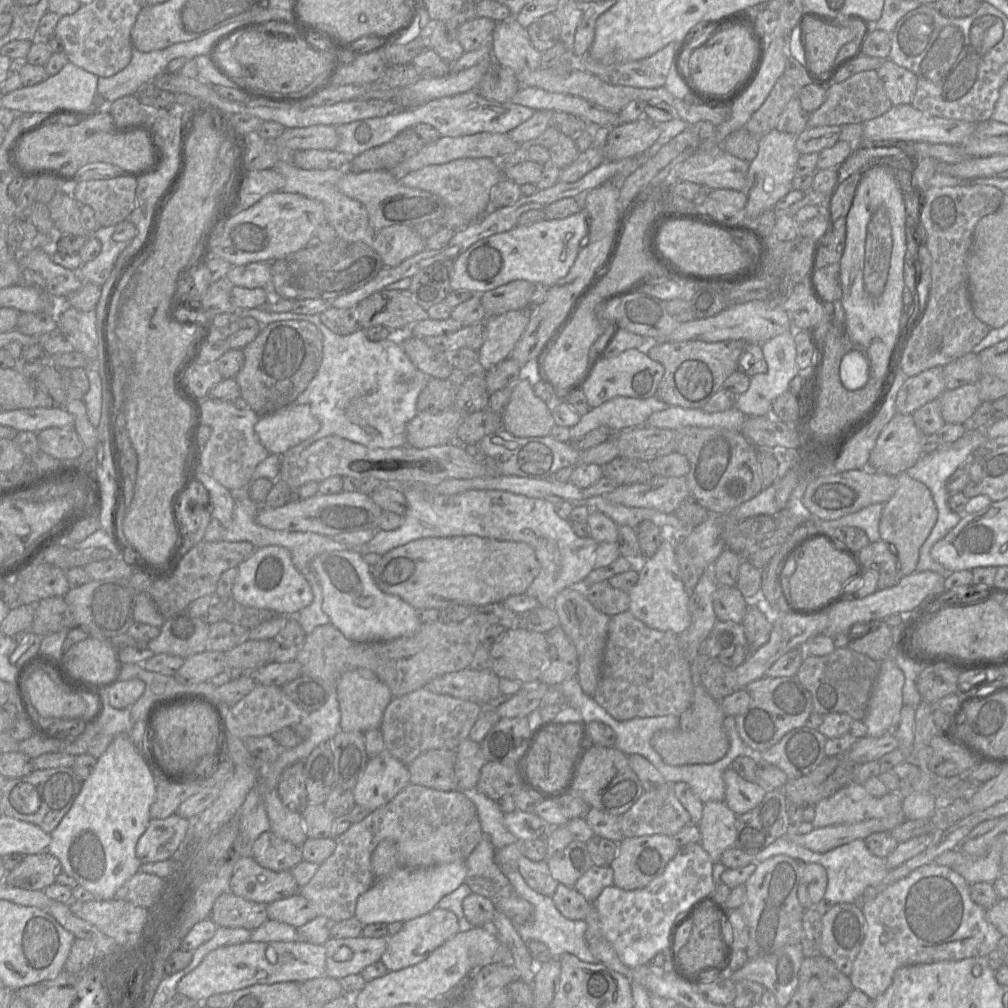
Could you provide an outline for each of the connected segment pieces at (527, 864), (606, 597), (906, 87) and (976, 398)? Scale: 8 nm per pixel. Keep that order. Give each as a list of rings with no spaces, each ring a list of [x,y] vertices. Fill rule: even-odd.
[[[521,856],[516,861],[516,868],[530,888],[541,895],[553,897],[559,883],[551,876],[545,860],[531,861]]]
[[[602,581],[584,587],[583,589],[587,599],[599,611],[612,617],[624,611],[630,606],[630,596],[621,589],[612,587],[607,581]]]
[[[889,58],[877,70],[892,105],[911,104],[917,89],[917,76]]]
[[[978,384],[946,389],[939,398],[941,414],[946,423],[963,424],[982,403]]]

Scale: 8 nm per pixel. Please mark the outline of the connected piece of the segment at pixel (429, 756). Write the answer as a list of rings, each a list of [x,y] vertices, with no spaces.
[[[455,750],[425,751],[407,765],[409,783],[437,791],[457,791],[459,787],[454,771],[455,761]]]

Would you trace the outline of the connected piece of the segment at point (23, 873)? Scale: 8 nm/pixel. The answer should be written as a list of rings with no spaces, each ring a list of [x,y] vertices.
[[[50,852],[26,855],[22,862],[6,873],[4,882],[24,890],[44,890],[56,883],[60,861]]]

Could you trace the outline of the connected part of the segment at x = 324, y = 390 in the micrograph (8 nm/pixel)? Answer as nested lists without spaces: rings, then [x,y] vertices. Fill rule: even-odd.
[[[239,308],[239,311],[241,312],[240,318],[247,317],[247,316],[254,317],[262,326],[266,326],[272,322],[281,321],[281,320],[304,320],[304,321],[309,321],[313,323],[314,325],[316,325],[321,331],[322,336],[323,336],[323,359],[322,359],[321,366],[317,374],[315,375],[315,377],[312,379],[312,381],[308,385],[308,387],[297,397],[295,401],[295,404],[307,404],[310,406],[312,413],[320,420],[321,428],[313,436],[304,440],[298,445],[289,448],[281,456],[299,455],[308,446],[318,441],[319,439],[327,437],[327,436],[338,436],[346,440],[349,440],[351,442],[366,446],[368,448],[398,448],[398,447],[403,447],[407,445],[406,426],[418,414],[418,410],[417,410],[418,396],[423,390],[423,388],[426,386],[428,380],[431,377],[429,377],[426,373],[419,370],[414,365],[414,363],[409,359],[409,357],[404,352],[398,338],[392,336],[383,341],[370,341],[366,336],[365,330],[363,329],[358,329],[355,332],[348,335],[338,335],[334,333],[333,331],[331,331],[328,327],[326,327],[321,322],[320,315],[298,314],[294,312],[274,313],[274,312],[267,312],[264,309],[263,311],[244,310],[244,309],[250,309],[250,308]]]

